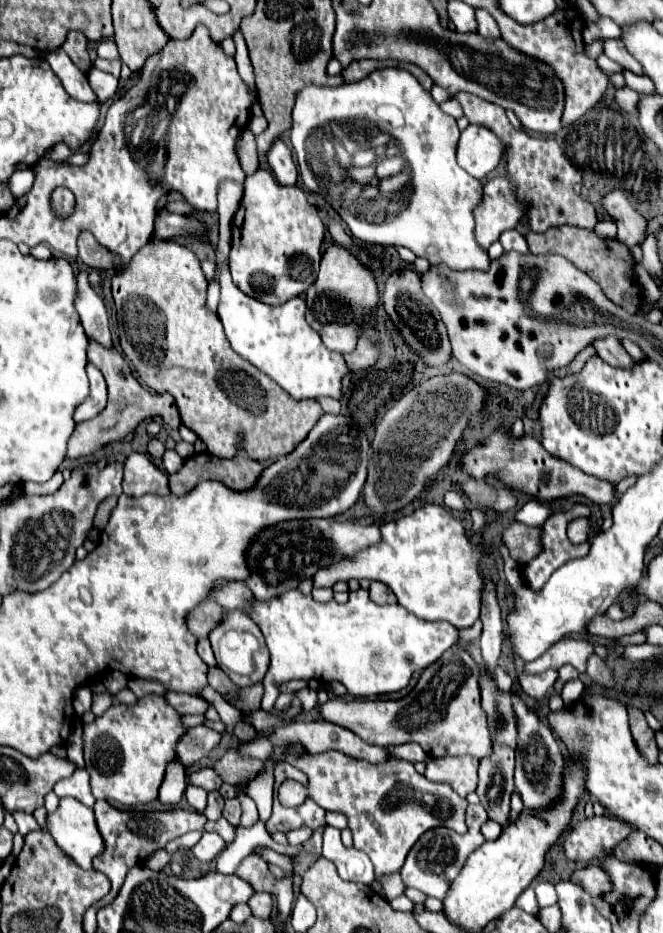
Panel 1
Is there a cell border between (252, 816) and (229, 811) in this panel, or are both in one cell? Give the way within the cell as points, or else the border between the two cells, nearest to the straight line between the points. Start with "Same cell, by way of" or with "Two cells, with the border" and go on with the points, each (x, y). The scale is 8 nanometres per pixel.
Two cells, with the border (237, 798), (238, 800), (240, 800), (242, 805), (242, 815), (239, 827)

